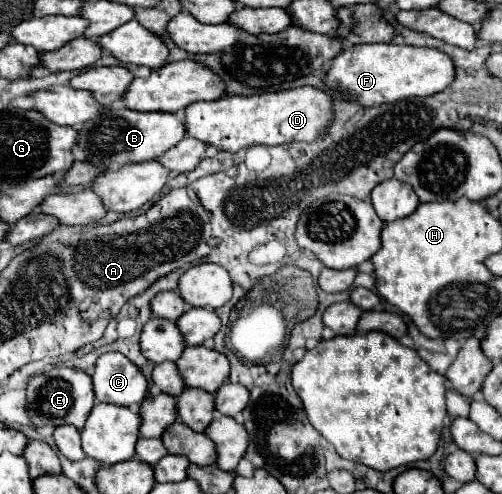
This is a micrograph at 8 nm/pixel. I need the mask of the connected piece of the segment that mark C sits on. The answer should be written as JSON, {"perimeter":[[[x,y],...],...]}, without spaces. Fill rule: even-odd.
{"perimeter":[[[104,353],[96,361],[92,381],[96,403],[114,403],[128,407],[142,403],[148,393],[148,381],[144,373],[122,353]]]}

